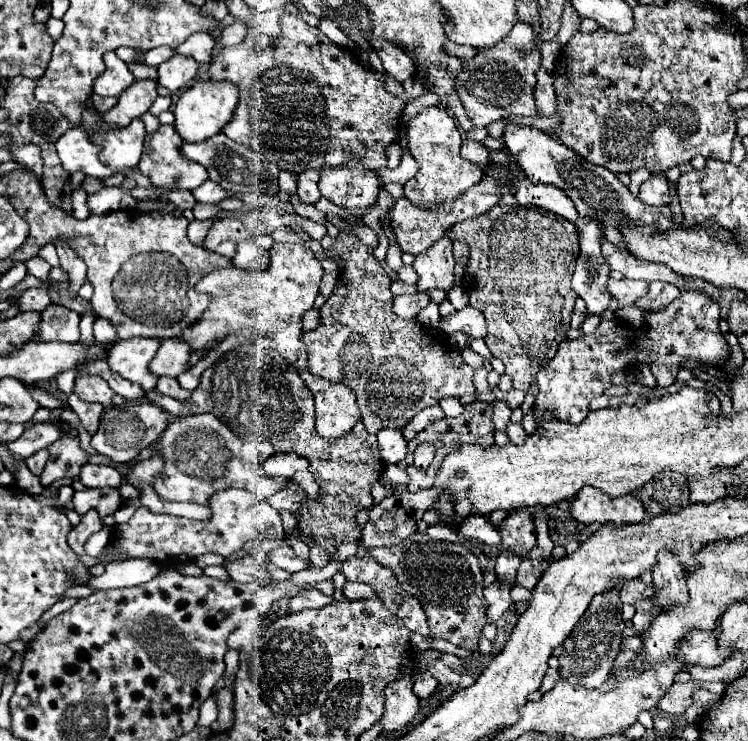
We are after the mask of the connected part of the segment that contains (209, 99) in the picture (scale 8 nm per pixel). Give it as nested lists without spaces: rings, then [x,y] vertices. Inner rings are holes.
[[[197,80],[187,88],[175,104],[175,130],[185,142],[201,142],[221,132],[221,128],[231,120],[239,100],[239,88],[229,80]]]

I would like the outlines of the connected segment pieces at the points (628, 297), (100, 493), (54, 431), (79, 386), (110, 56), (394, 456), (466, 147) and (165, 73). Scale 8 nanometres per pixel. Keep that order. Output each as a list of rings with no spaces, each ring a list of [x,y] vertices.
[[[609,280],[609,292],[613,298],[619,300],[619,308],[621,306],[629,306],[635,304],[639,296],[643,296],[643,292],[647,292],[649,284],[647,282],[639,282],[639,280]]]
[[[89,488],[75,492],[73,504],[77,514],[83,516],[85,512],[89,512],[89,508],[95,508],[99,512],[99,518],[103,520],[107,514],[113,514],[121,506],[121,500],[115,488]]]
[[[43,422],[43,424],[35,424],[31,428],[27,428],[21,438],[7,442],[7,448],[19,456],[19,458],[29,458],[31,454],[35,454],[41,448],[47,448],[49,444],[53,444],[57,438],[63,436],[63,426],[59,422]]]
[[[77,376],[75,392],[83,400],[99,402],[105,408],[113,404],[113,396],[115,396],[115,392],[109,388],[109,384],[101,376]]]
[[[107,52],[103,56],[105,62],[105,72],[95,78],[93,84],[93,92],[101,94],[101,96],[119,96],[125,88],[129,88],[133,84],[133,74],[129,72],[127,64],[115,56],[115,52]]]
[[[383,428],[381,432],[377,432],[379,438],[379,450],[385,462],[397,464],[401,460],[405,460],[407,454],[407,442],[403,438],[403,432],[399,428]]]
[[[463,140],[463,146],[461,146],[461,156],[469,162],[473,162],[475,166],[479,168],[485,168],[487,164],[491,164],[491,158],[489,158],[489,148],[485,148],[481,142],[473,142],[473,140]]]
[[[175,54],[157,68],[159,84],[171,92],[177,92],[179,88],[185,88],[187,82],[191,82],[197,76],[197,68],[199,68],[199,62],[193,56]]]

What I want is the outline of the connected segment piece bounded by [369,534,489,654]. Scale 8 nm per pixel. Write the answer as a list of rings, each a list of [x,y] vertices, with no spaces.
[[[411,534],[401,544],[389,548],[369,548],[369,554],[395,572],[403,590],[415,596],[429,618],[435,638],[449,640],[455,646],[479,654],[479,638],[487,620],[487,600],[483,596],[483,570],[479,558],[461,546],[449,548],[449,542],[431,540],[427,534]]]

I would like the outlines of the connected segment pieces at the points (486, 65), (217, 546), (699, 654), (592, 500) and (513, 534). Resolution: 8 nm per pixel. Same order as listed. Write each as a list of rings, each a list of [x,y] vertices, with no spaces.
[[[517,22],[499,44],[483,48],[473,60],[467,60],[467,70],[459,74],[457,92],[467,116],[475,126],[489,126],[511,114],[539,116],[532,92],[536,84],[536,72],[541,68],[541,54],[535,38],[537,34],[533,26]]]
[[[219,490],[213,496],[209,496],[207,506],[211,508],[211,518],[205,522],[171,514],[153,513],[149,508],[141,506],[131,516],[131,520],[115,528],[115,538],[111,544],[119,552],[127,552],[133,558],[151,558],[163,566],[171,566],[181,564],[187,558],[195,560],[197,556],[207,552],[221,554],[227,558],[229,554],[241,550],[249,540],[285,540],[285,530],[279,512],[249,490]]]
[[[693,630],[675,654],[687,664],[721,666],[731,656],[731,652],[727,652],[727,648],[719,648],[717,642],[715,630]]]
[[[591,486],[579,492],[579,496],[571,502],[569,512],[583,526],[591,524],[623,526],[623,524],[635,524],[647,516],[643,502],[633,494],[613,498],[607,496],[605,492],[599,492],[599,488]]]
[[[517,508],[515,512],[509,512],[507,518],[499,524],[499,530],[503,536],[501,546],[497,546],[499,550],[511,550],[527,556],[537,544],[535,522],[529,508]]]

